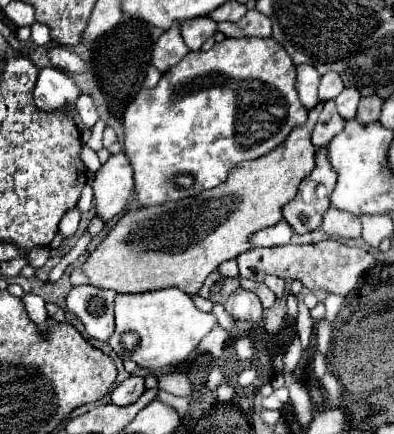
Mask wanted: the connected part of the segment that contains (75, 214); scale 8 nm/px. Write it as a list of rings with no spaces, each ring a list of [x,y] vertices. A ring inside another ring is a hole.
[[[71,208],[71,210],[69,210],[69,214],[65,214],[65,216],[61,218],[59,232],[61,232],[65,238],[75,234],[75,230],[77,230],[77,226],[79,226],[79,216],[81,216],[79,208]]]

